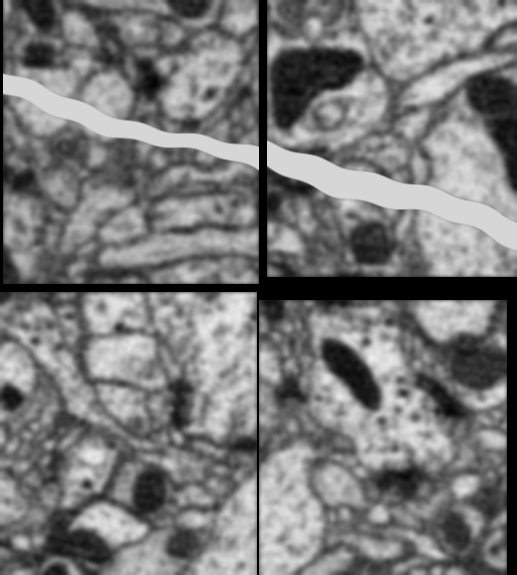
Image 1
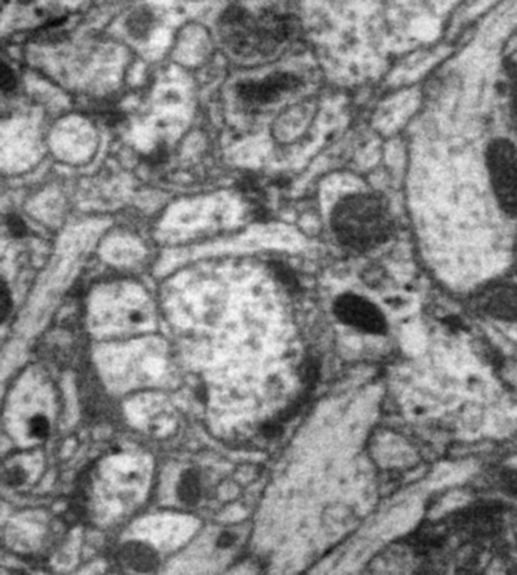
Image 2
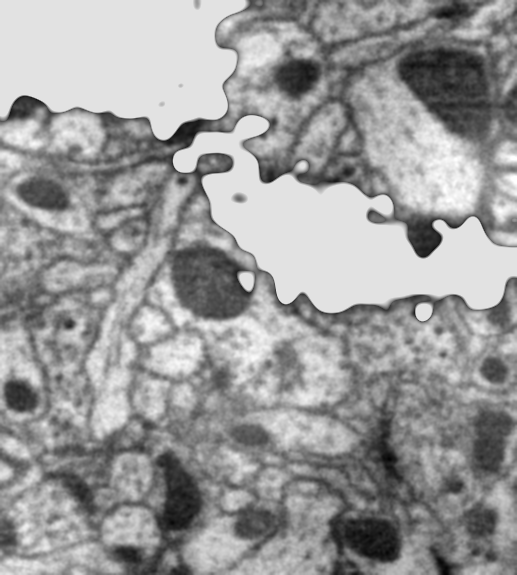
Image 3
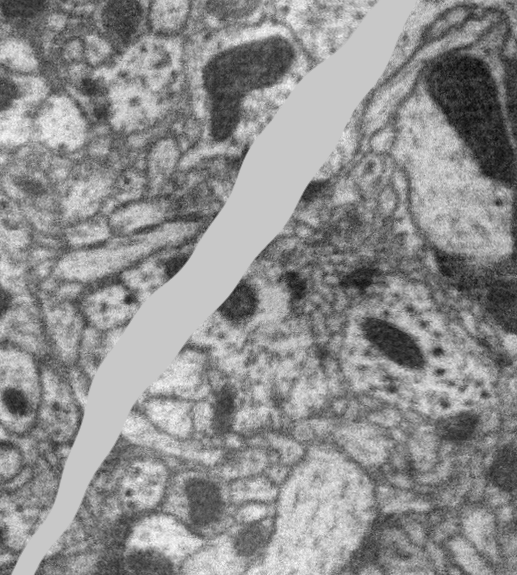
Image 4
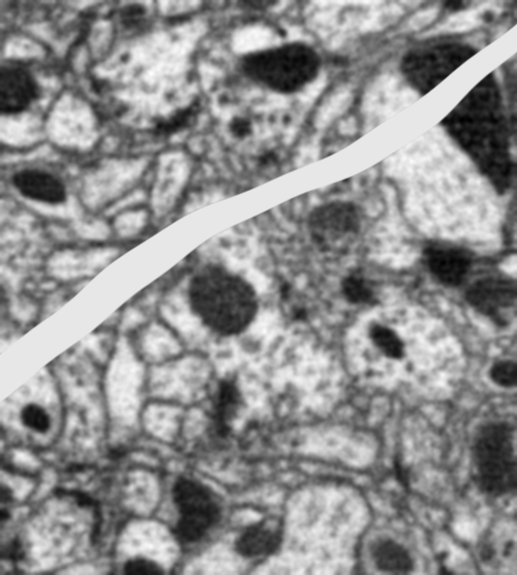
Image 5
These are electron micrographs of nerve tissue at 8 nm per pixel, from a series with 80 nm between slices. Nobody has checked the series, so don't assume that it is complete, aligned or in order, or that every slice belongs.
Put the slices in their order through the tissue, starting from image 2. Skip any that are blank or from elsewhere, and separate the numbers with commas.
2, 1, 4, 5, 3

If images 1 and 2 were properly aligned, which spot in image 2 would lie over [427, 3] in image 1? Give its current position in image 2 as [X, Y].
[370, 0]

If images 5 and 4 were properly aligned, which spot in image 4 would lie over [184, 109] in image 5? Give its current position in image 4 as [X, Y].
[172, 108]

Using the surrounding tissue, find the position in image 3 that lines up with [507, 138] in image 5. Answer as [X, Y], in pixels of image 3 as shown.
[497, 123]

